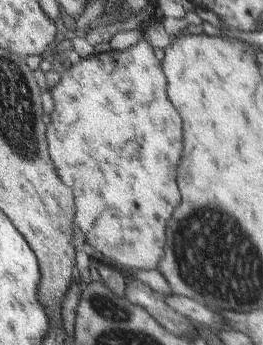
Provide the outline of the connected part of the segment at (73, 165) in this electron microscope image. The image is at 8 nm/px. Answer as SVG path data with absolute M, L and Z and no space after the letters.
M142 38L128 50L99 51L86 58L81 58L75 65L67 66L60 73L60 80L53 85L50 95L53 99L53 110L49 114L49 123L46 129L47 149L58 177L67 185L71 185L75 196L75 225L83 233L85 241L104 255L113 259L116 264L124 265L128 269L157 269L165 253L165 229L174 213L173 209L178 207L179 195L175 187L175 167L181 157L181 119L179 113L173 109L173 105L165 97L165 75L159 67L157 59L153 57L152 47L149 47L147 39Z

